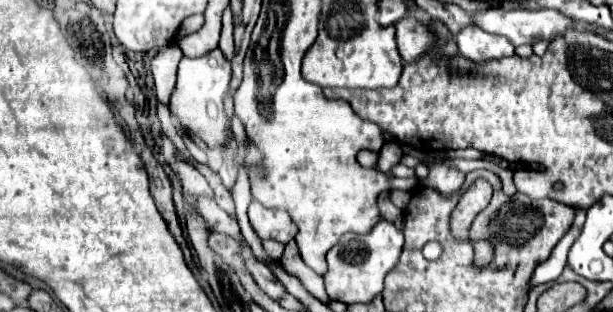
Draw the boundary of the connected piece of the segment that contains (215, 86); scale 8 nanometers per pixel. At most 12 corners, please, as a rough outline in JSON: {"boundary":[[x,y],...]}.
{"boundary":[[211,50],[179,62],[179,130],[209,150],[237,146],[225,114],[231,64]]}

